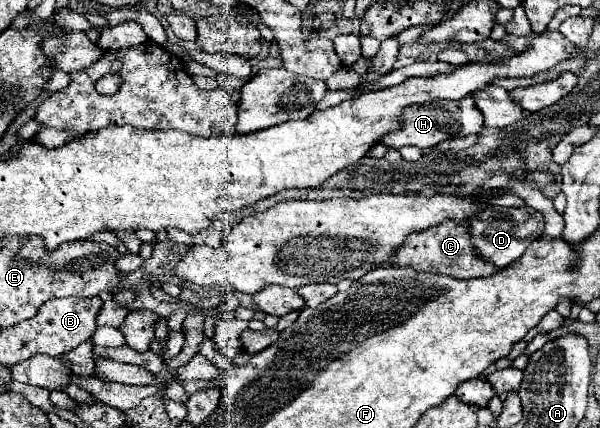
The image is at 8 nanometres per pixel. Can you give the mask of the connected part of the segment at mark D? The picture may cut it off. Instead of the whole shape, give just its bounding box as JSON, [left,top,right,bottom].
[471,206,545,268]

